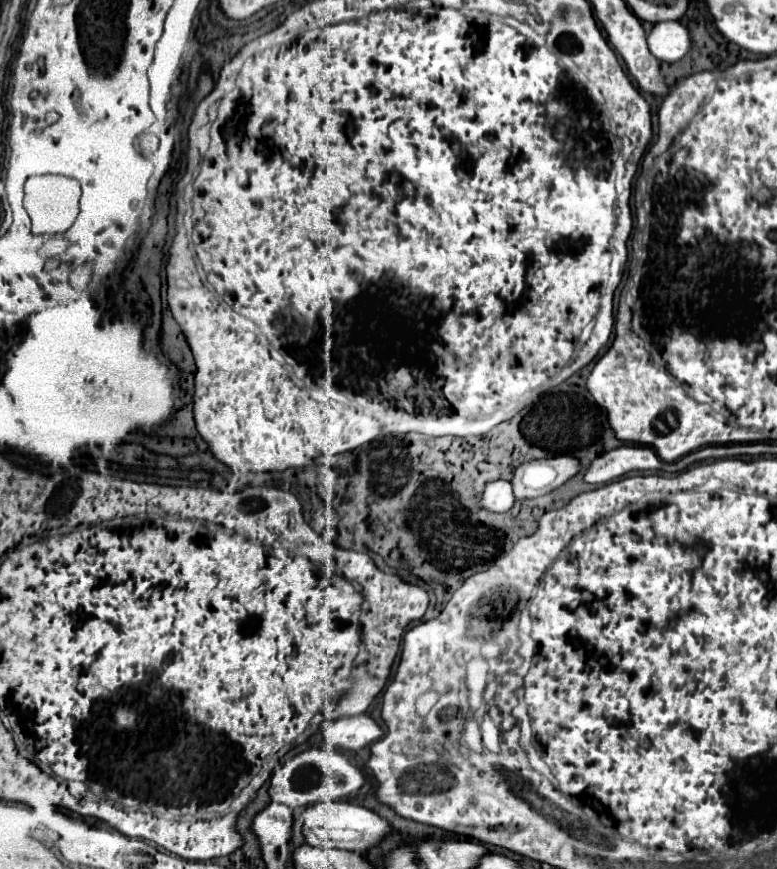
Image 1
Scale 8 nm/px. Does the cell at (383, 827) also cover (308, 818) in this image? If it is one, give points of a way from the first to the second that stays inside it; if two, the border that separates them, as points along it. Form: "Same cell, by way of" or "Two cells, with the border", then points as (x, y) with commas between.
Same cell, by way of (345, 820)

